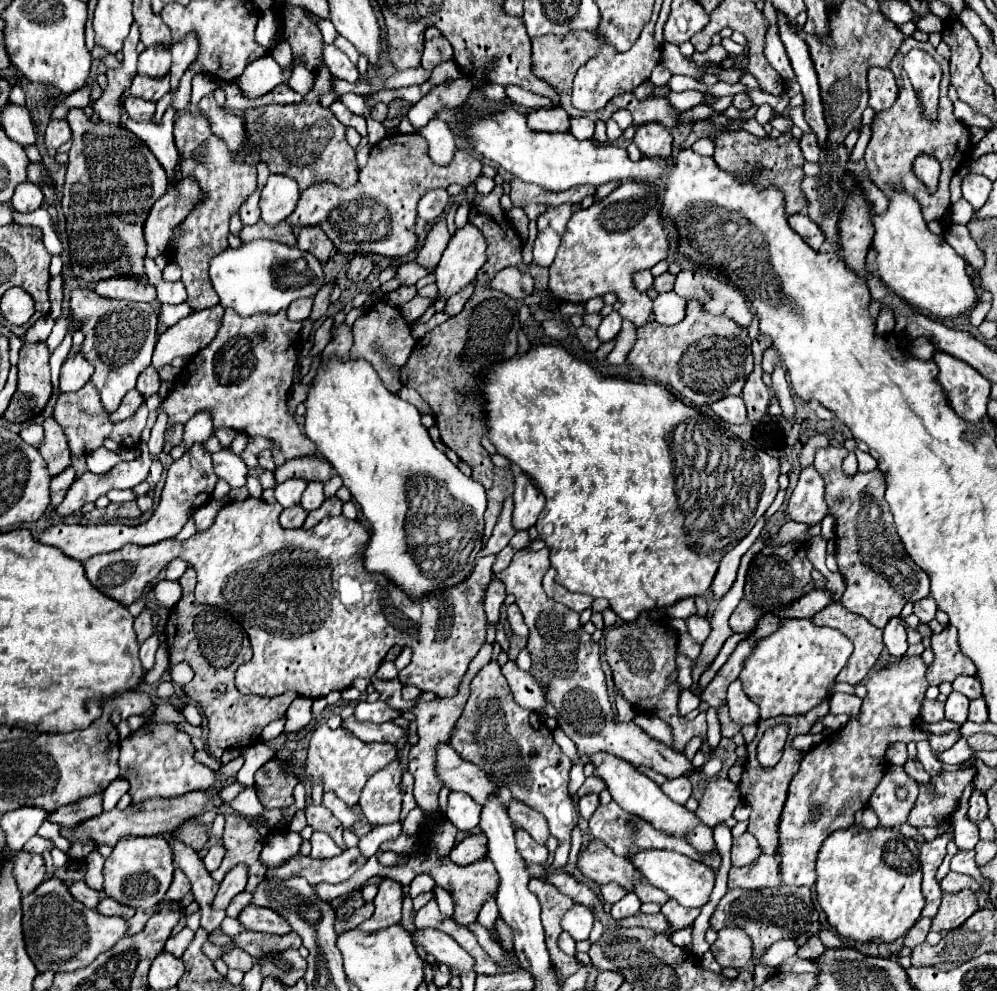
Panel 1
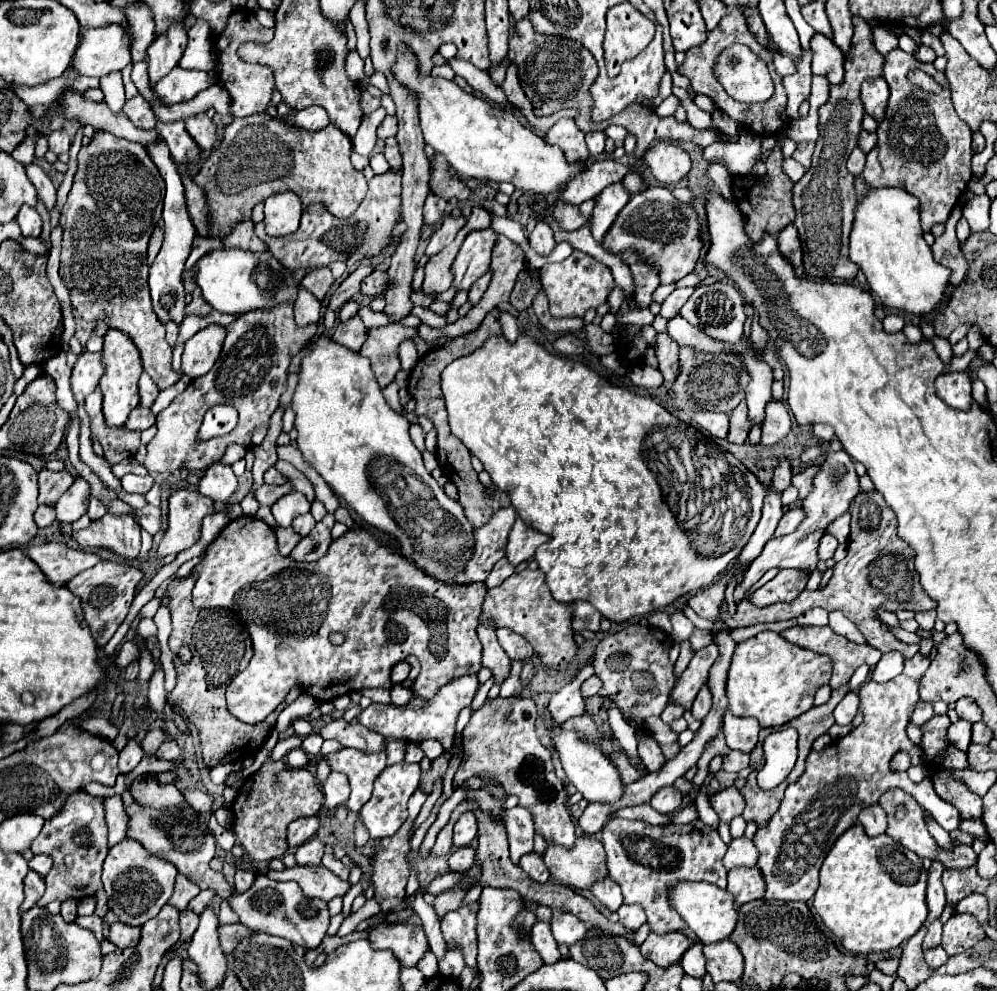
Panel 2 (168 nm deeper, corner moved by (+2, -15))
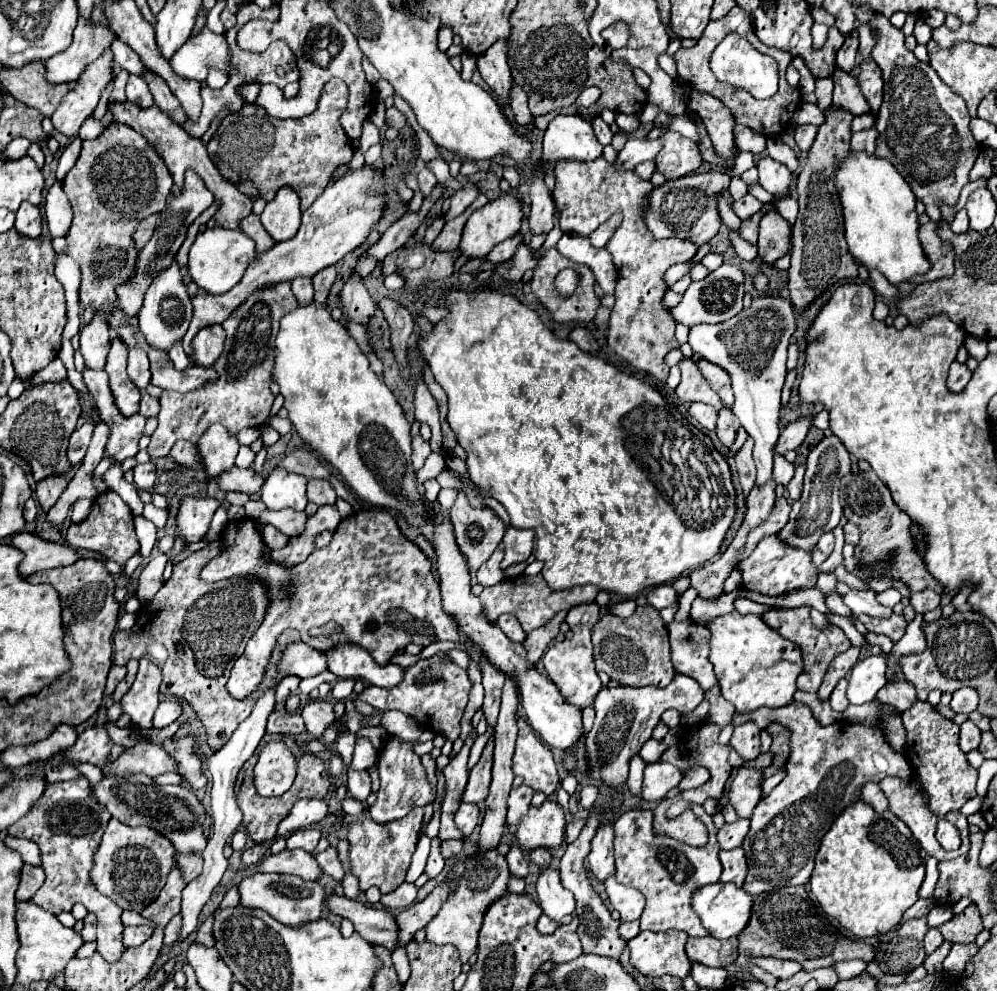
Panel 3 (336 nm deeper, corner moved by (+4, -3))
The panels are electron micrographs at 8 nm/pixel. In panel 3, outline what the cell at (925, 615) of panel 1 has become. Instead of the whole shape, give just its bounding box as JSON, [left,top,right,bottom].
[910,589,940,613]

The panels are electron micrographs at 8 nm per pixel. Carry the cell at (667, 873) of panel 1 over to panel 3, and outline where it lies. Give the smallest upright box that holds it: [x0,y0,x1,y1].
[692,883,752,939]

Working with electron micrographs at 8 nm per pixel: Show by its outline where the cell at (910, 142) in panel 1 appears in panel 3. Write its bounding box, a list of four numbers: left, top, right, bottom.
[854,7,980,221]

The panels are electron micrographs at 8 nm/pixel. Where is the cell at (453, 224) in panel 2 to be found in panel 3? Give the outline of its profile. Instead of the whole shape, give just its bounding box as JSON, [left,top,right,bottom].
[442,183,478,221]

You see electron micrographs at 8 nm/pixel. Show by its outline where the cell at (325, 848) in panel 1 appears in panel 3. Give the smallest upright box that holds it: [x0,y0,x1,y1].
[286,829,322,853]

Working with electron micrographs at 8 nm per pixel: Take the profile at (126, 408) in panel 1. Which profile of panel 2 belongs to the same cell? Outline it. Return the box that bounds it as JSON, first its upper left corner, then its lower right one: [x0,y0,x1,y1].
[124,405,156,431]

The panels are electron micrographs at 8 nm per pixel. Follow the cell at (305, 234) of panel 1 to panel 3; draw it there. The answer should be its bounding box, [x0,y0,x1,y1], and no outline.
[312,267,336,303]

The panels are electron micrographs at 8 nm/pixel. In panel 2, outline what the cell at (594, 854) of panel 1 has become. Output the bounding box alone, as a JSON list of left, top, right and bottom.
[542,837,608,891]

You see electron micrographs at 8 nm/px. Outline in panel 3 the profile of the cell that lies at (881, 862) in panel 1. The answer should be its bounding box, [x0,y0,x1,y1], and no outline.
[810,801,926,939]

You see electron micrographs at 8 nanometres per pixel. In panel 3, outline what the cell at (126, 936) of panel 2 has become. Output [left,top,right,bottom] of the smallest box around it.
[122,925,152,947]

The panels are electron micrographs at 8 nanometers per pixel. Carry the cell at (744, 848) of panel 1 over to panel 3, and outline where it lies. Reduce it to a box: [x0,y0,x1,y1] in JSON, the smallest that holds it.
[718,819,750,849]

